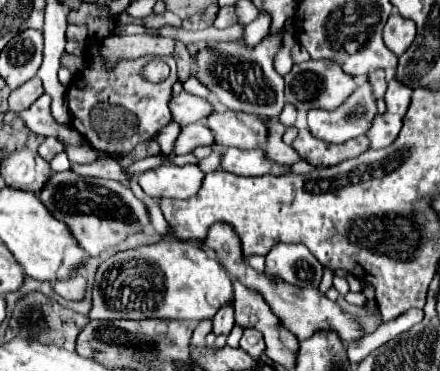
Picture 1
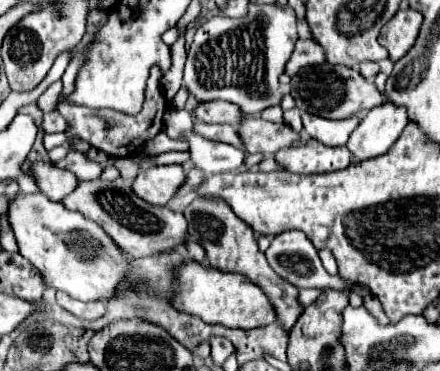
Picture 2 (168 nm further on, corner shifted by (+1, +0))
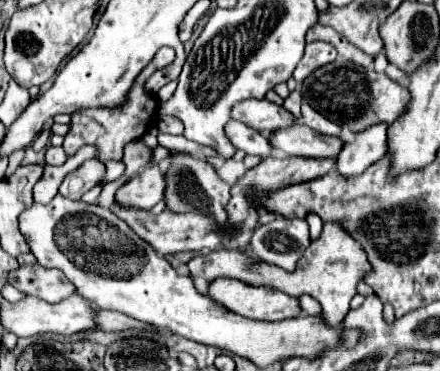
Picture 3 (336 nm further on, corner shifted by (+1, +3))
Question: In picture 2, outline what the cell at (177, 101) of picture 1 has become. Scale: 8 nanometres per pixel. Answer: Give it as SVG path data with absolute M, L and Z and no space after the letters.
M213 100L213 102L201 102L195 108L195 114L199 120L203 122L215 122L215 124L233 124L239 126L243 120L243 112L239 106L231 104L231 102L221 102L221 100Z

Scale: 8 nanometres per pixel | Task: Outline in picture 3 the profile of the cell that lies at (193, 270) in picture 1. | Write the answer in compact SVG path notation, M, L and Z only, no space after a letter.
M213 279L207 287L207 297L211 297L217 305L225 307L227 311L235 313L235 315L243 315L247 319L257 319L257 321L281 321L281 319L289 319L289 317L297 317L301 313L299 309L299 299L297 297L289 297L269 285L249 285L243 283L239 279Z

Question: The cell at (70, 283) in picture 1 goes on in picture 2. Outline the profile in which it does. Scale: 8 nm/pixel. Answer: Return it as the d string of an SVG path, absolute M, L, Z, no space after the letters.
M57 292L57 304L81 320L97 320L97 318L103 318L107 312L105 304L85 304L85 302L73 300L65 292Z

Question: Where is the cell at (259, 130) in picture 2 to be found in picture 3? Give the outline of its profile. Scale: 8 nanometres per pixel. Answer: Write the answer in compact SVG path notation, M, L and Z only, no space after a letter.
M293 123L285 129L269 133L269 143L275 151L301 157L337 157L341 151L341 139L315 133L303 123Z

